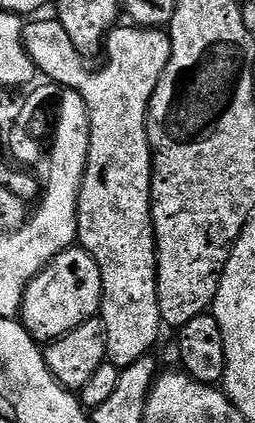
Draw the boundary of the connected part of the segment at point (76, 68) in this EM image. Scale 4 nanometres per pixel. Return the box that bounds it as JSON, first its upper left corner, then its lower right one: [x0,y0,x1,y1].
[22,17,172,367]

